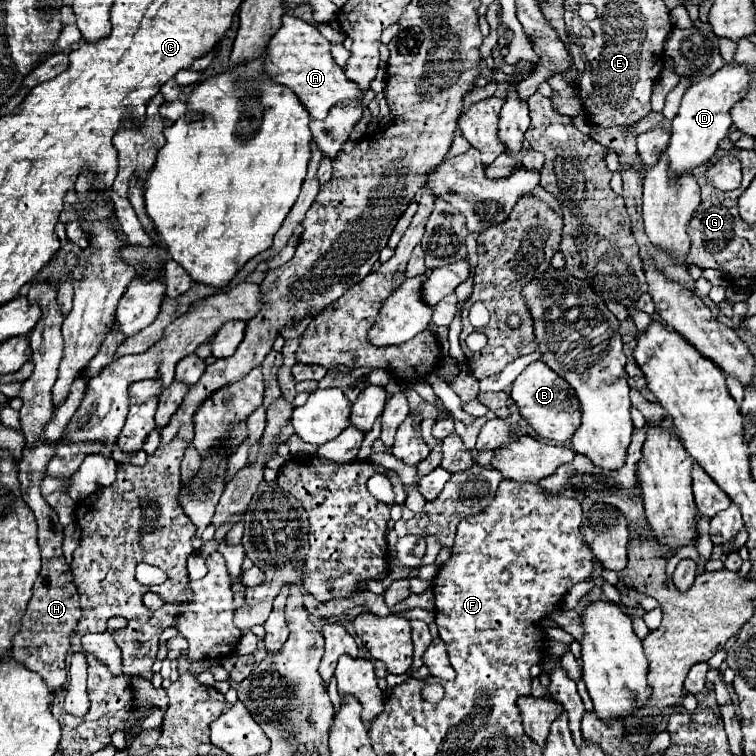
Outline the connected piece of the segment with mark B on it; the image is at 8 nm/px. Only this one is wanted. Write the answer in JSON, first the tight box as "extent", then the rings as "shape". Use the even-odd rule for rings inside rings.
{"extent":[511,360,581,442],"shape":[[[537,360],[527,366],[527,370],[513,382],[511,398],[515,400],[521,416],[533,426],[533,430],[547,440],[555,442],[567,442],[575,434],[575,430],[581,424],[581,406],[573,392],[573,388],[557,376],[545,362]]]}

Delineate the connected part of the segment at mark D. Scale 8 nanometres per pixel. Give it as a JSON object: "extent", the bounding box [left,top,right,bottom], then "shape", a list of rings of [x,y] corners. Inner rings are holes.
{"extent":[669,64,749,184],"shape":[[[723,64],[715,74],[699,80],[693,84],[681,102],[679,114],[673,118],[671,126],[671,140],[669,140],[669,172],[671,172],[671,184],[675,184],[675,178],[683,172],[695,170],[701,164],[713,162],[713,156],[719,148],[719,142],[729,132],[729,110],[743,100],[743,96],[749,90],[749,64]]]}

